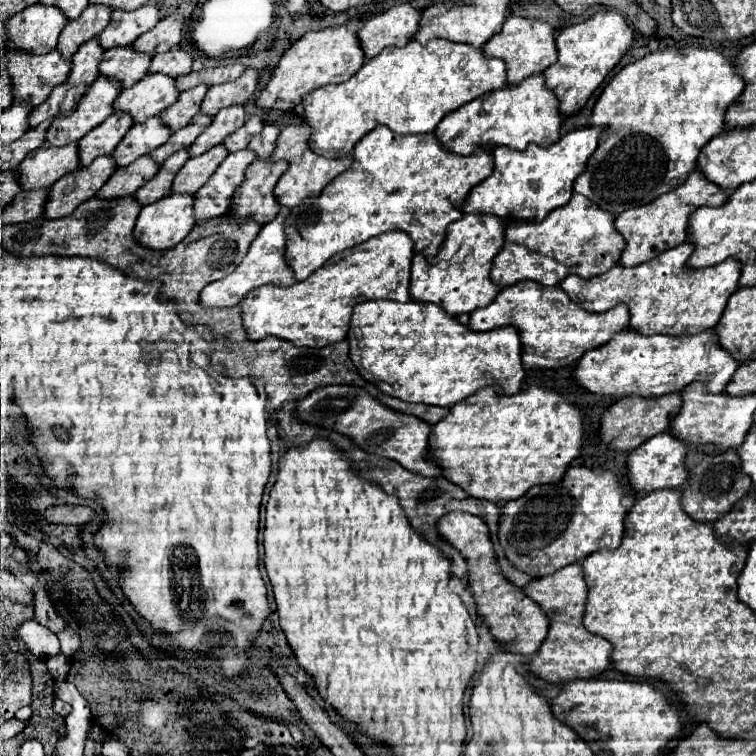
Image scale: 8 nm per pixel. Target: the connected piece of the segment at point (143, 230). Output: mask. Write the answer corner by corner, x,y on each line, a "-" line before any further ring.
172,193
144,205
136,221
136,241
152,249
170,249
196,225
192,193

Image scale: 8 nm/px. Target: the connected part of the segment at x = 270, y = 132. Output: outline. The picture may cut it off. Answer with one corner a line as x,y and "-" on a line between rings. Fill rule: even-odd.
264,125
262,133
254,135
250,139
250,145
248,147
252,147
252,151
256,151
256,155
260,159
268,159
272,155
274,147
276,147
278,135
280,135
280,127
278,125

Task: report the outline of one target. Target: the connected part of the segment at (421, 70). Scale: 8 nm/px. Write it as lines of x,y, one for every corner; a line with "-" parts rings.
432,39
426,45
410,41
406,47
386,47
380,55
368,59
364,67
348,81
340,85
324,85
304,97
304,119
312,127
310,149
322,157
346,157
354,149
354,145
378,125
386,125
400,135
432,133
448,113
504,85
506,63
494,57
486,57
482,49
468,43

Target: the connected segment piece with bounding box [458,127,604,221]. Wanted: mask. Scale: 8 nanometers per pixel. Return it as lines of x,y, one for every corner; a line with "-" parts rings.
582,127
570,131
550,147
528,145
524,151
510,147
494,147
494,171
478,183
468,199
458,205
466,213
492,213
502,219
544,219
544,215
572,197
572,187
578,175
584,173
588,159
598,147
598,137
604,127

